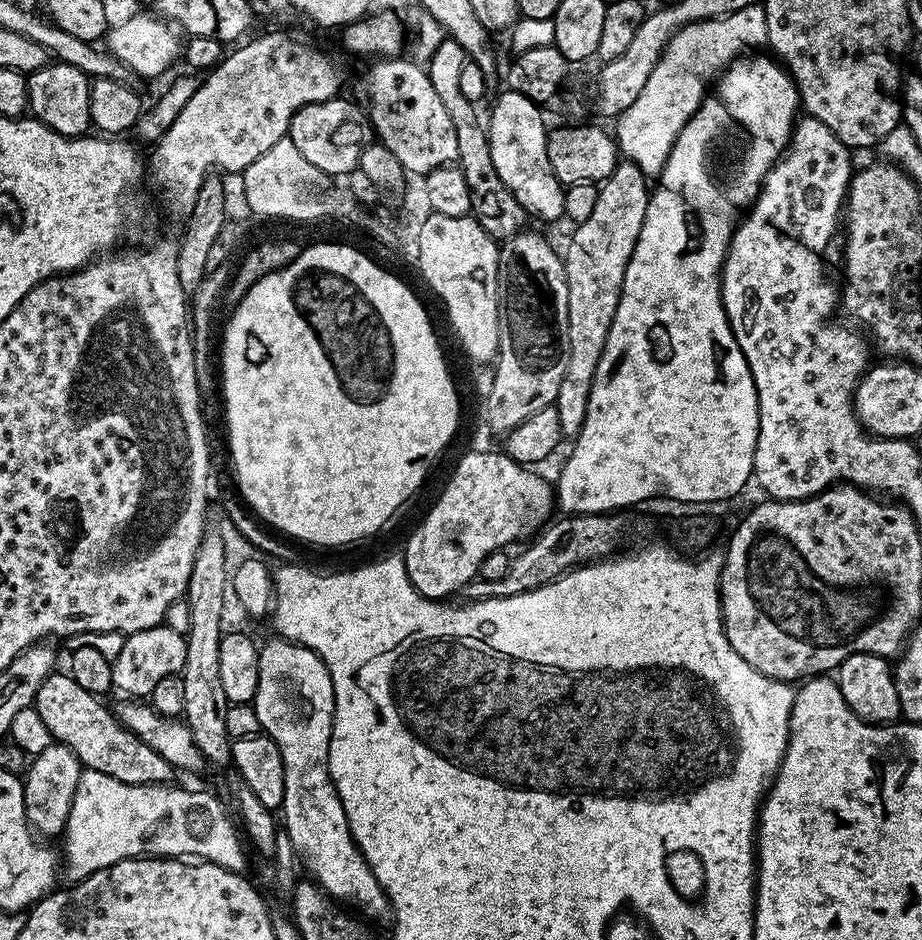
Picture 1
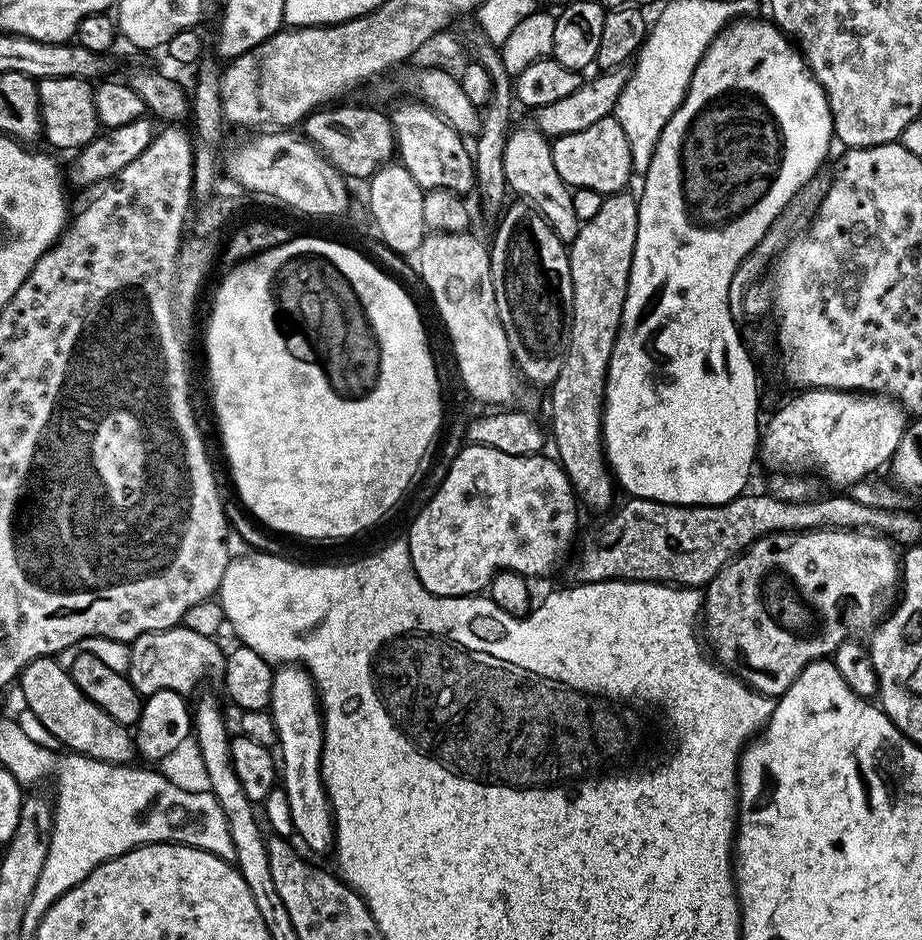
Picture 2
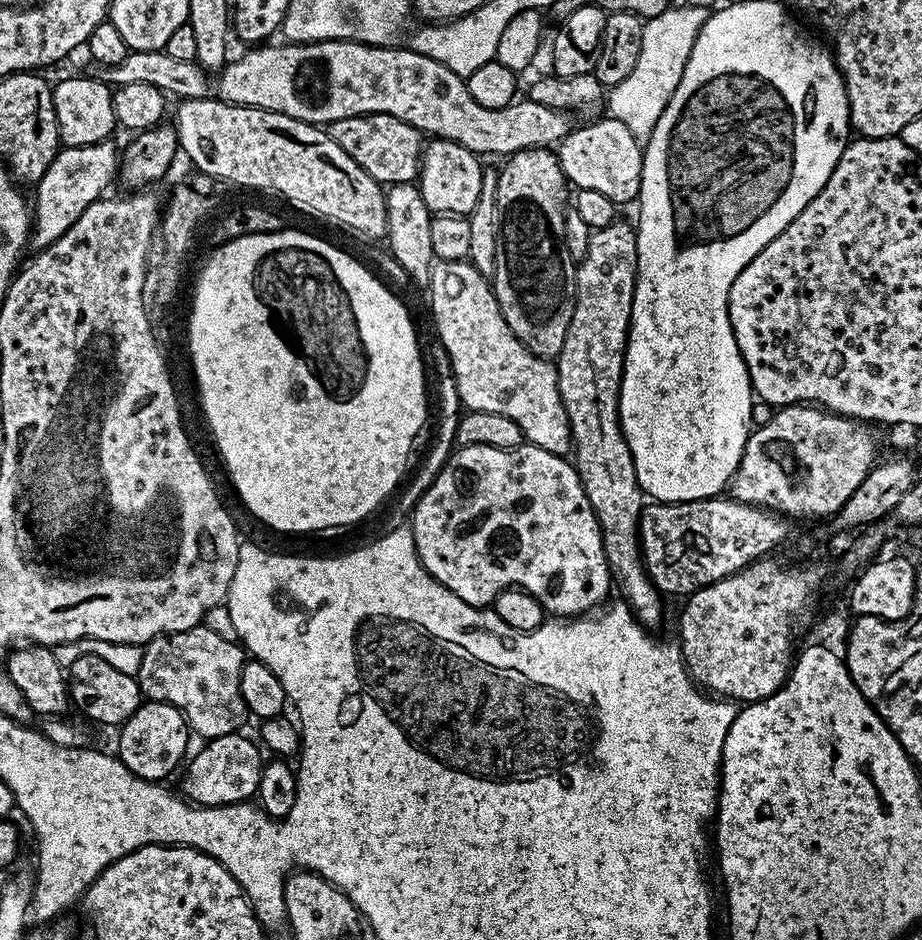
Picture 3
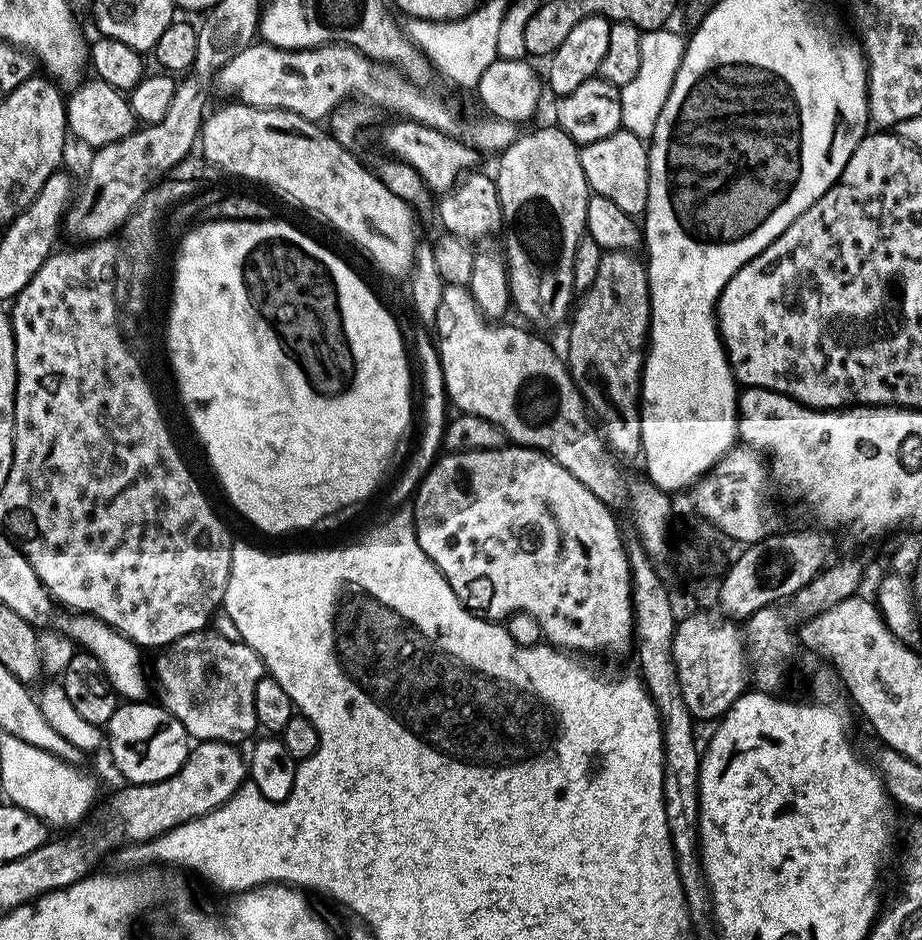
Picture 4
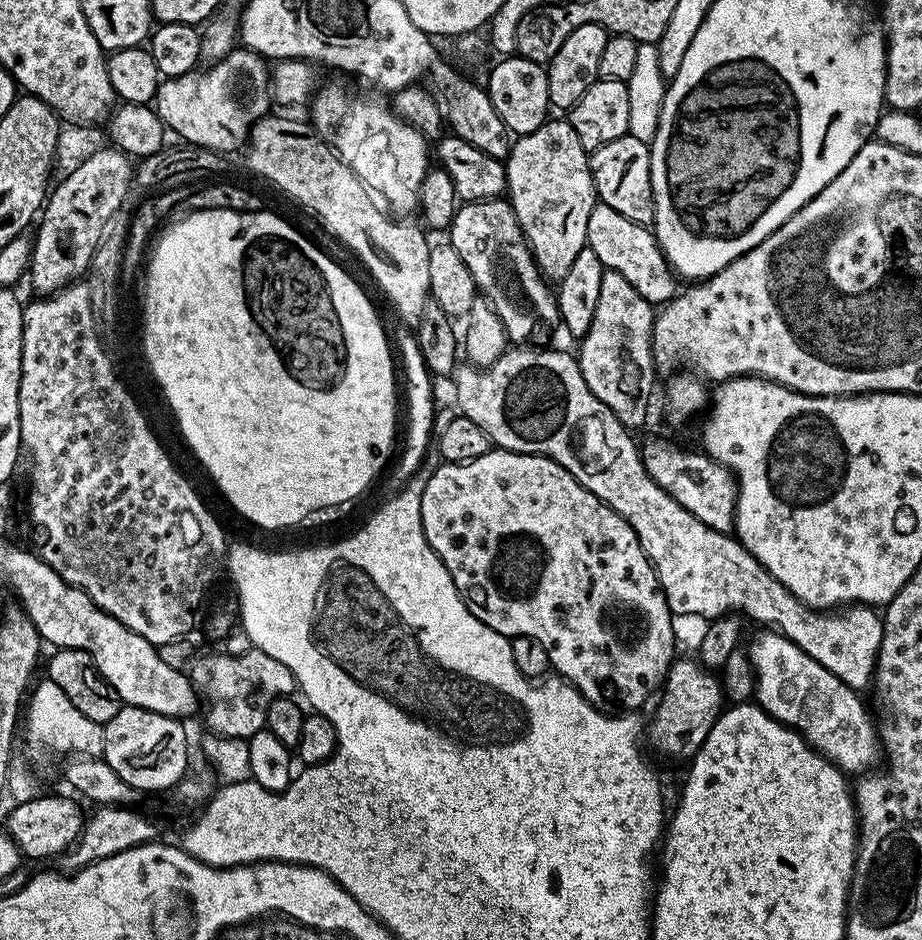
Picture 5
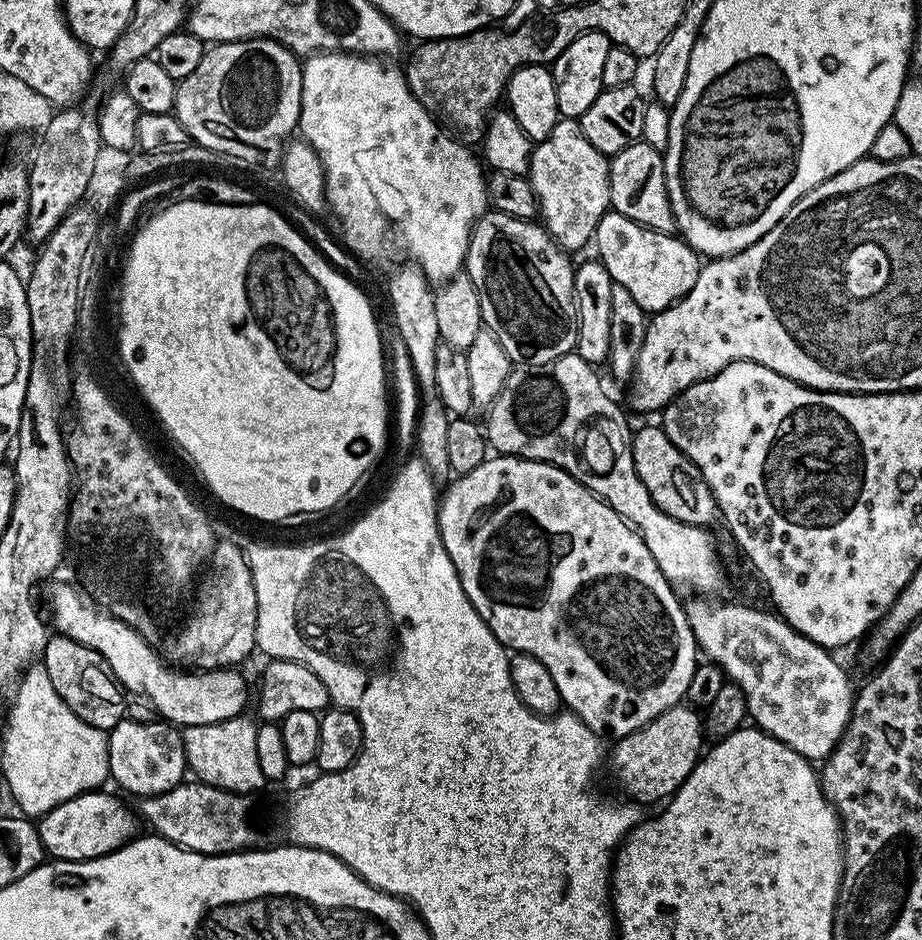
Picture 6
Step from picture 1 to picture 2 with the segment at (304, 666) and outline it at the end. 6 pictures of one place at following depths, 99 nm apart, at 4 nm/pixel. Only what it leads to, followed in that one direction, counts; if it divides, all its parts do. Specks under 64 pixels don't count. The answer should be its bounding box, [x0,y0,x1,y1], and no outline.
[267,666,336,852]

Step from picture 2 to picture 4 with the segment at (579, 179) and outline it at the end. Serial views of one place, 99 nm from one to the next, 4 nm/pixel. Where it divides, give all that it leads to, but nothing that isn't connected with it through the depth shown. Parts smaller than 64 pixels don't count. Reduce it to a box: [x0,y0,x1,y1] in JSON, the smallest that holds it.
[580,131,648,218]

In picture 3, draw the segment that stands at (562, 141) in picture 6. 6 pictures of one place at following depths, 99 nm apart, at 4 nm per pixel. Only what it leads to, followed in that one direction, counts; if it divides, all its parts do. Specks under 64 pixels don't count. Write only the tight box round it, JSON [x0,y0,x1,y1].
[494,148,577,360]

